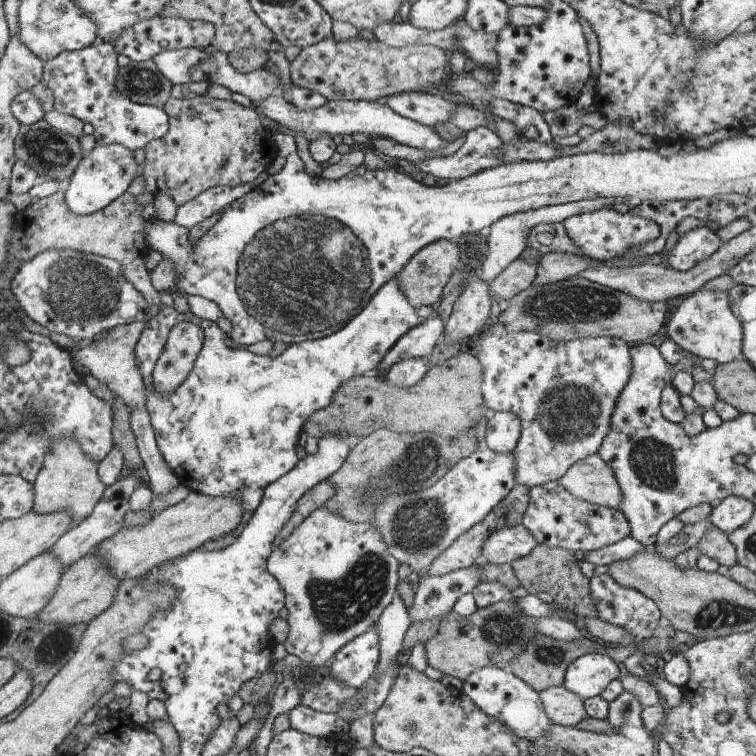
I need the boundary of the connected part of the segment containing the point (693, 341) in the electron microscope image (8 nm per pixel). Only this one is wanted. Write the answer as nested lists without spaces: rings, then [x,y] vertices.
[[[701,290],[682,300],[672,318],[668,320],[666,332],[681,349],[690,351],[703,359],[712,359],[718,365],[743,358],[743,330],[740,320],[732,313],[728,292]]]

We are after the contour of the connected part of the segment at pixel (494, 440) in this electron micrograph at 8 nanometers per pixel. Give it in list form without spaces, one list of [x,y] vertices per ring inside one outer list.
[[[492,412],[488,417],[483,444],[496,453],[514,453],[521,438],[521,431],[521,419],[514,412]]]

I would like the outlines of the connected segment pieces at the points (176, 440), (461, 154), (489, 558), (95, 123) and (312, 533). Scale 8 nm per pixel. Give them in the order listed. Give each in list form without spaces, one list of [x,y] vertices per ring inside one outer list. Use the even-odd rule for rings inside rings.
[[[396,276],[375,294],[370,304],[364,306],[364,310],[356,314],[343,330],[338,330],[325,338],[294,342],[280,356],[270,358],[253,354],[242,346],[238,348],[230,346],[233,340],[228,337],[228,330],[218,328],[216,321],[200,319],[190,312],[180,314],[172,307],[162,306],[162,310],[146,322],[146,329],[136,346],[136,359],[139,361],[139,370],[143,374],[144,382],[151,383],[146,390],[148,394],[146,398],[159,450],[178,476],[179,485],[212,497],[221,495],[238,497],[243,504],[243,511],[255,513],[263,499],[264,490],[291,473],[297,466],[296,444],[306,418],[329,406],[344,383],[377,368],[384,356],[404,334],[408,333],[408,330],[415,329],[434,315],[435,308],[412,306],[406,294],[402,292]],[[182,321],[192,322],[202,328],[204,344],[186,380],[176,388],[176,392],[164,398],[154,388],[153,369],[156,360],[164,351],[170,330]]]
[[[482,126],[467,132],[465,144],[453,156],[427,159],[417,166],[437,177],[440,183],[458,181],[504,164],[499,157],[502,148],[495,132]]]
[[[522,525],[491,533],[484,542],[481,559],[492,564],[511,564],[526,557],[538,545],[532,534]]]
[[[97,41],[80,51],[61,53],[59,56],[44,62],[42,82],[54,93],[54,111],[76,118],[81,124],[90,124],[94,130],[97,145],[118,144],[128,150],[138,150],[151,141],[163,138],[170,130],[170,116],[162,107],[140,105],[132,102],[115,88],[115,77],[118,75],[118,52],[112,43]]]
[[[327,506],[310,513],[288,538],[273,550],[271,557],[267,559],[267,570],[279,580],[284,590],[287,591],[286,608],[288,609],[288,618],[286,618],[285,622],[288,624],[289,634],[283,645],[288,653],[294,654],[302,660],[302,666],[300,667],[302,672],[304,672],[302,676],[306,676],[305,672],[308,669],[320,670],[322,668],[325,671],[332,658],[345,645],[366,633],[373,625],[377,625],[377,622],[386,612],[387,607],[394,601],[394,598],[400,597],[400,565],[400,560],[388,552],[387,544],[383,540],[382,534],[372,523],[352,523],[350,520],[344,519],[342,515],[336,515]]]

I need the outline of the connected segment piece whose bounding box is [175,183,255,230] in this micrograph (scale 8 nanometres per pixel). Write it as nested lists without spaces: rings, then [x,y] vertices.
[[[252,183],[238,187],[218,186],[206,190],[199,197],[192,198],[177,208],[175,224],[190,230],[198,223],[227,208],[236,200],[251,192],[255,186]]]

